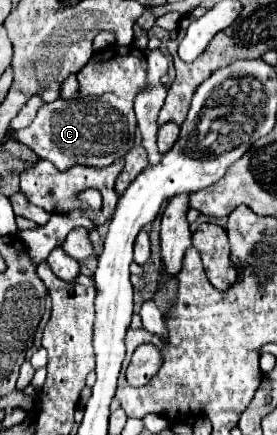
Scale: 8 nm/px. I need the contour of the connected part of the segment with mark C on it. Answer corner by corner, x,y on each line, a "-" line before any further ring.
111,46
95,52
87,66
77,74
79,94
71,100
55,100
41,106
29,128
17,130
17,140
29,146
41,160
49,160
65,172
75,164
103,168
123,158
135,144
137,120
133,100
147,86
145,54
129,46

